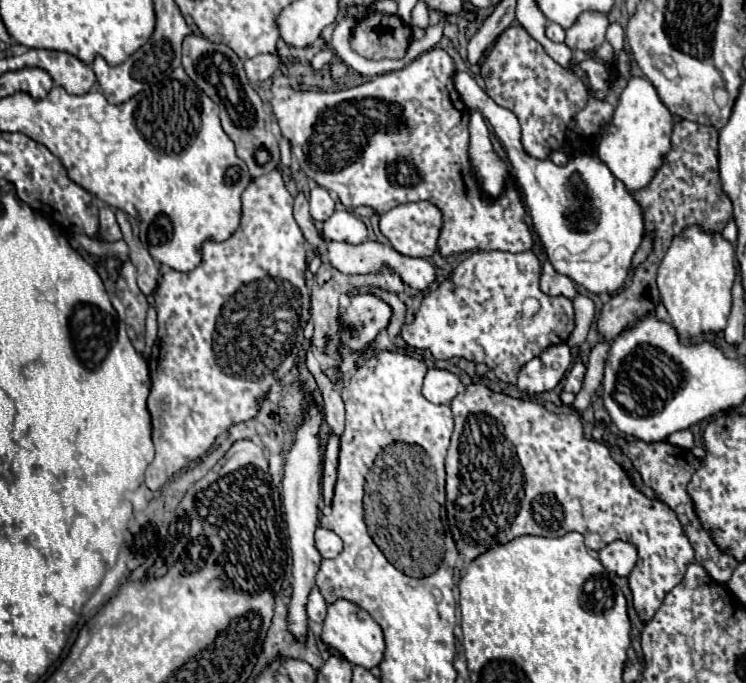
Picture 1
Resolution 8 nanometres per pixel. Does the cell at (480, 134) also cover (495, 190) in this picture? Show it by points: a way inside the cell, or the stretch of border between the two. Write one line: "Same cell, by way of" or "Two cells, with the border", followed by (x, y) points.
Same cell, by way of (482, 156)

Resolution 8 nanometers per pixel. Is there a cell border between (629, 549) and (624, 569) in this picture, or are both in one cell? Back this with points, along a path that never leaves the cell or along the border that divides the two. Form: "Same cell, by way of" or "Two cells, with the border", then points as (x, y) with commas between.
Same cell, by way of (626, 559)

